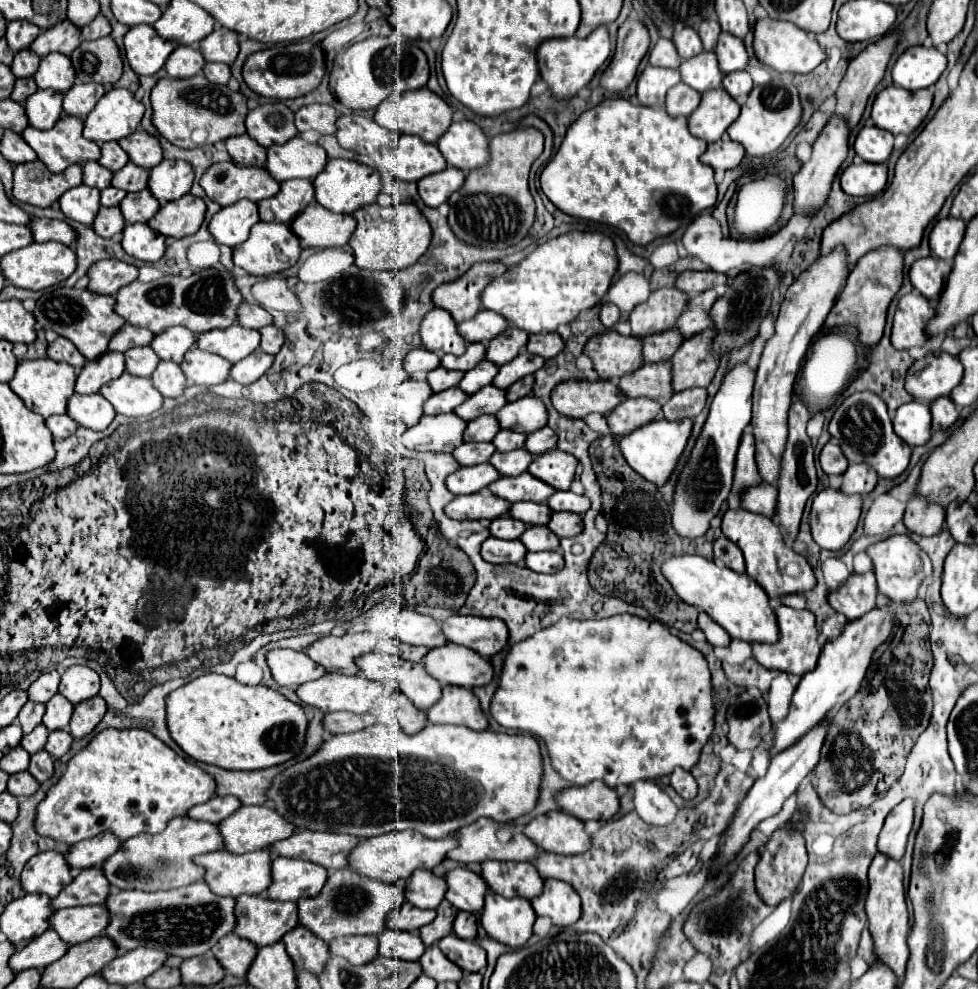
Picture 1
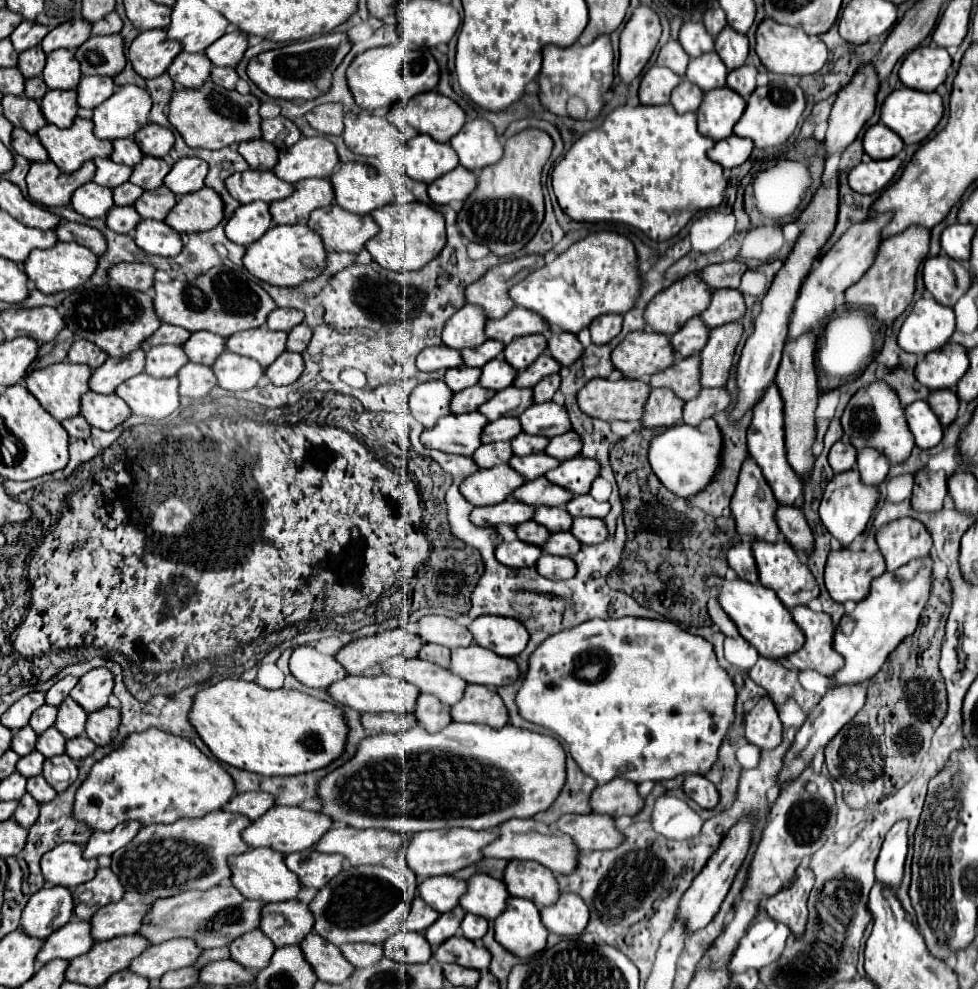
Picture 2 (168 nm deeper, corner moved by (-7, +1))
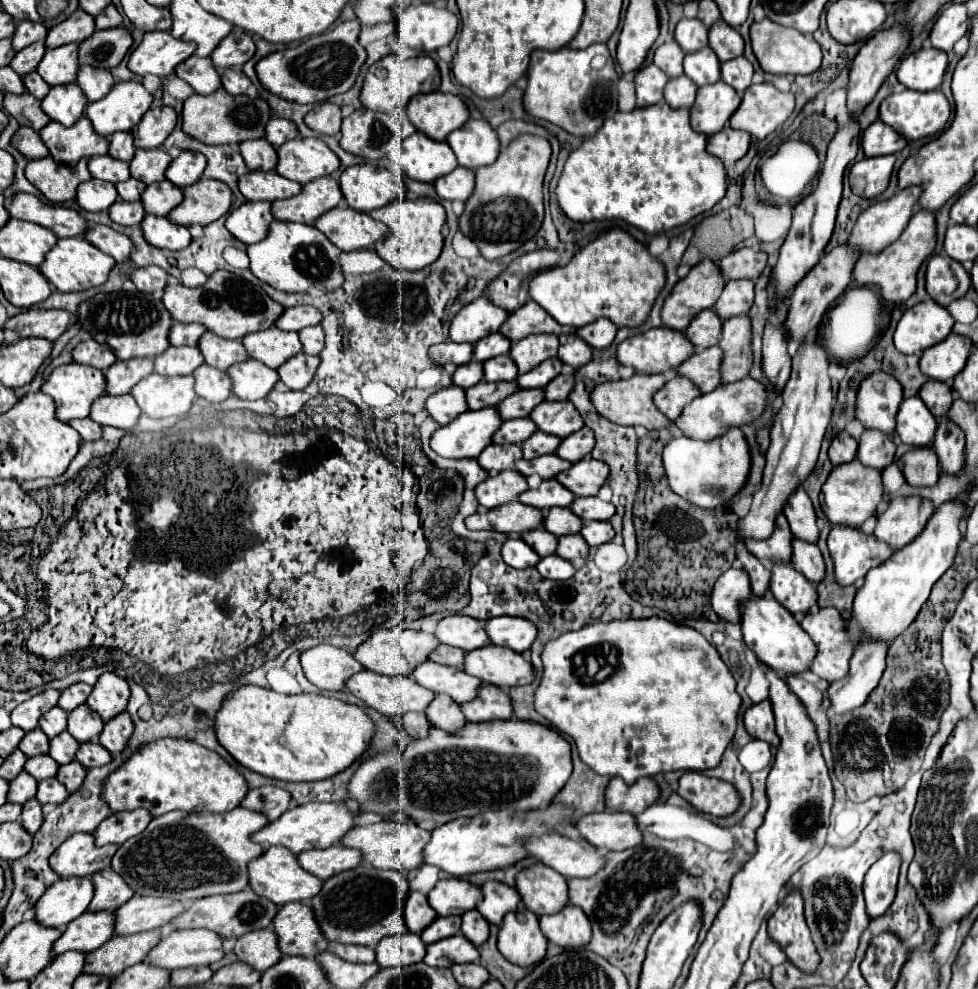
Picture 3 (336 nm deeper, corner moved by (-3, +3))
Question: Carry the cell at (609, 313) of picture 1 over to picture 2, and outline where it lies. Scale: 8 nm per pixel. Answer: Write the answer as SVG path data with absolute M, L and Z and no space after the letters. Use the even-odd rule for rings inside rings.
M601 315L599 319L595 319L589 325L591 341L595 345L609 343L611 339L615 339L621 333L621 325L623 325L623 317L619 317L619 315Z

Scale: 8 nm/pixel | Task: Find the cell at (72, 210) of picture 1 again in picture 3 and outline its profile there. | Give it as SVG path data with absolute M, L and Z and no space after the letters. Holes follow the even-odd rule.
M89 179L77 189L77 203L85 211L107 211L117 199L117 189L113 183Z

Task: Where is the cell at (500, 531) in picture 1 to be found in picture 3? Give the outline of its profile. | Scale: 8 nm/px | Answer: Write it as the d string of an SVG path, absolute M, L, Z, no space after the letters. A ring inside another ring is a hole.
M543 527L533 529L533 531L527 531L527 533L523 533L521 537L523 537L523 541L525 541L529 547L533 547L541 557L555 553L557 539L555 539L549 531L545 531Z

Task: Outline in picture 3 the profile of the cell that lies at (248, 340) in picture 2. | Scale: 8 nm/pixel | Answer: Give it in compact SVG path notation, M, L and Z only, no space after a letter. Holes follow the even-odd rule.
M277 327L263 329L259 333L249 333L241 339L249 357L277 369L283 361L301 351L301 341L295 331L281 331Z

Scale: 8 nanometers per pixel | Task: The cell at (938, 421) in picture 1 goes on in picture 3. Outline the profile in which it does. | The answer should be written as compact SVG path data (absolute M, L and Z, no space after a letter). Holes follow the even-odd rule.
M927 381L923 385L923 389L919 391L919 397L923 399L923 403L927 405L927 409L935 417L947 415L947 411L951 409L951 403L953 403L951 387L947 383L943 383L943 381Z

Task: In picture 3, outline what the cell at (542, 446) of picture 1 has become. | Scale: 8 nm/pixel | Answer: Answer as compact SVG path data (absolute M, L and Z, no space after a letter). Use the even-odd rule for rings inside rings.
M583 427L583 429L571 433L569 437L565 437L561 441L559 449L555 451L555 455L563 457L565 461L575 463L575 461L581 461L585 455L589 455L591 449L593 449L593 445L595 445L593 431L589 427Z

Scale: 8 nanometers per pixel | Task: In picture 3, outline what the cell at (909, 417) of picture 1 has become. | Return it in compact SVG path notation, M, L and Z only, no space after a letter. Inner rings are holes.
M909 397L901 403L897 413L897 435L903 443L913 447L925 447L933 441L935 431L935 417L923 405L921 397Z

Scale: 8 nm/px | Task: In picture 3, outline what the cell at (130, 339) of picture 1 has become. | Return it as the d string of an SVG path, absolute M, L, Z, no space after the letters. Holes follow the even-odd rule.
M173 323L171 333L169 333L169 343L171 345L197 345L199 337L205 333L205 327L199 323Z

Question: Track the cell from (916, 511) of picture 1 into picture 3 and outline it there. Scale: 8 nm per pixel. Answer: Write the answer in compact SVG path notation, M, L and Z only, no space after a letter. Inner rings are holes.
M917 447L907 451L897 461L907 483L913 487L933 487L939 481L939 461L931 447Z

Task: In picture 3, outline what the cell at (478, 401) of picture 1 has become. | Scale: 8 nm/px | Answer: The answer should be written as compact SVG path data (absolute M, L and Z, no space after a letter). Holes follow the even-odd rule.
M517 389L511 397L503 399L495 409L501 419L527 417L535 405L543 401L543 389Z

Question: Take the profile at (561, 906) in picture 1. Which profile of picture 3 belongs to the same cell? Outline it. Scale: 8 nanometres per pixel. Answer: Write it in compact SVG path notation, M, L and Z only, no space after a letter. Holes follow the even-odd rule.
M567 903L559 913L539 917L543 935L559 947L581 947L591 939L591 923L577 905Z

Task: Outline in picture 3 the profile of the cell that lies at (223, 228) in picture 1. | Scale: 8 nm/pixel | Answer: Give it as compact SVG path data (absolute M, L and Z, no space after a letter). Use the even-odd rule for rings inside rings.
M245 201L241 207L229 213L225 227L237 241L251 245L267 237L267 229L271 221L273 221L271 203Z

